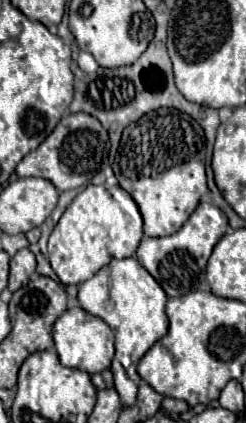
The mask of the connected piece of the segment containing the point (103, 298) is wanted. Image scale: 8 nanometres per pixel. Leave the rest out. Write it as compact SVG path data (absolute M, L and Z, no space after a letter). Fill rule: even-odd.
M113 258L93 278L89 278L79 286L77 300L87 314L101 318L113 328L115 358L111 372L115 376L115 390L123 406L135 404L137 386L141 382L137 374L137 364L143 358L143 354L167 334L169 328L169 320L165 314L167 294L135 258L123 258L123 260Z

